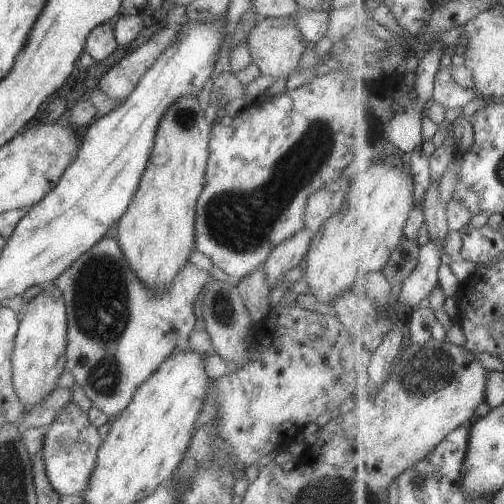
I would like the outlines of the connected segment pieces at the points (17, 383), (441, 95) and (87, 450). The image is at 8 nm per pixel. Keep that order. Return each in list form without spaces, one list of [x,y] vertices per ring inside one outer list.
[[[47,281],[41,292],[25,304],[11,353],[12,385],[24,412],[36,407],[55,387],[66,361],[66,310],[60,290]]]
[[[452,64],[439,70],[434,84],[433,100],[439,103],[445,110],[465,106],[473,98],[478,98],[480,92],[475,89],[466,89],[455,80],[453,76],[454,66]]]
[[[69,401],[59,409],[53,422],[45,427],[40,450],[47,480],[58,495],[79,495],[86,491],[101,441],[96,428],[89,422],[88,414],[82,412],[75,402]]]

